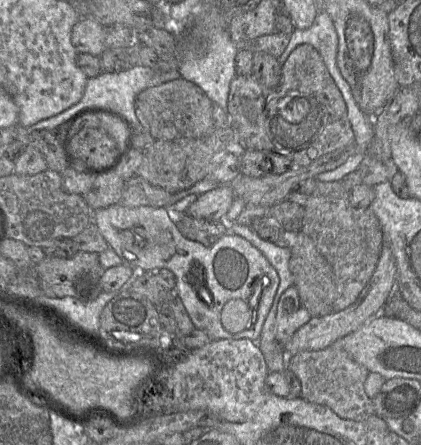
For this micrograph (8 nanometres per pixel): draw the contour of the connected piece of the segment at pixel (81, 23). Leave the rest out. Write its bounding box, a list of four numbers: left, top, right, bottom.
[71,17,106,57]

